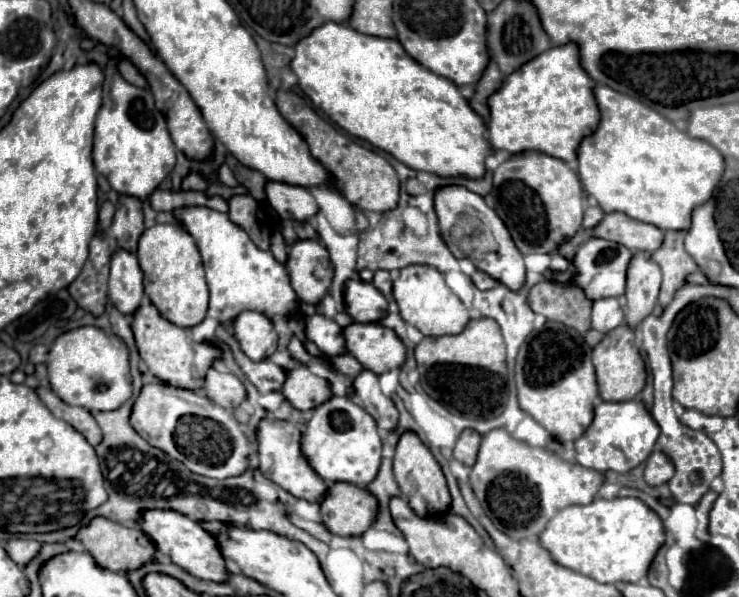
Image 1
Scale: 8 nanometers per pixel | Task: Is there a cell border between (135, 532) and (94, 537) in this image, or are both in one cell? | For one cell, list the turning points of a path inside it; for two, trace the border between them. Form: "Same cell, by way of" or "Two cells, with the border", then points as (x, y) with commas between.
Same cell, by way of (114, 537)

